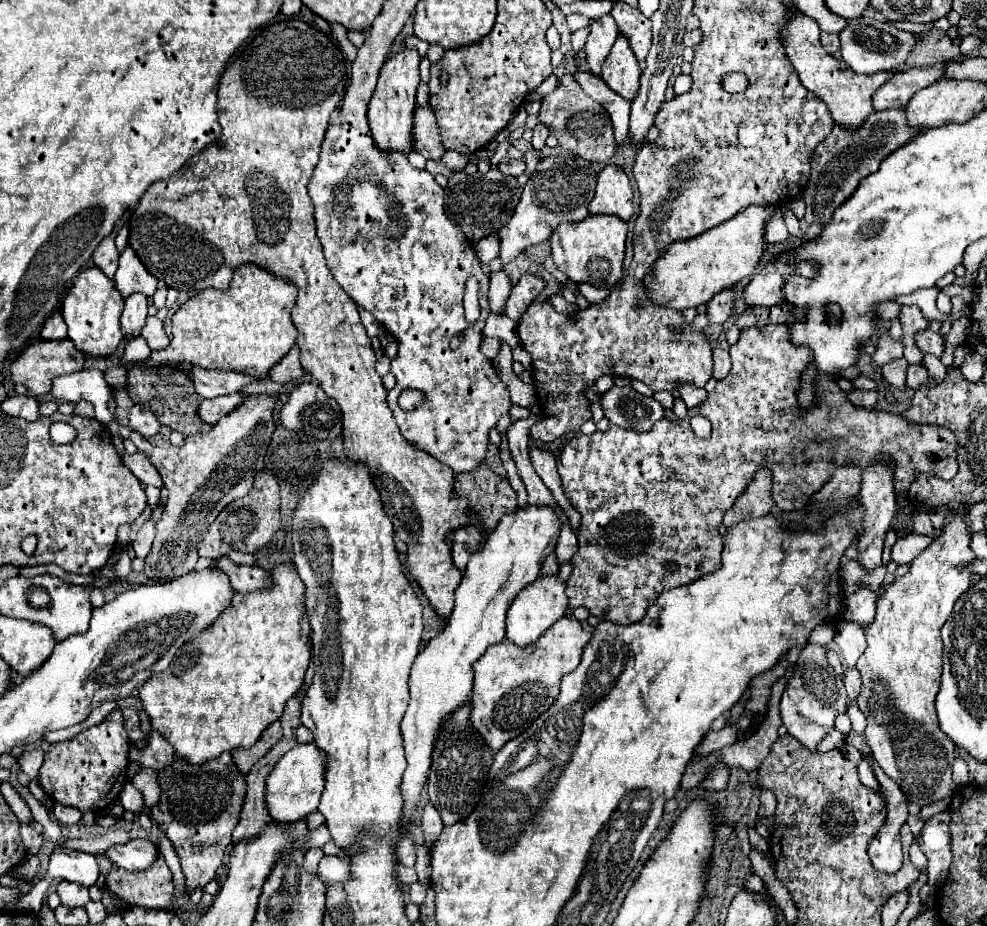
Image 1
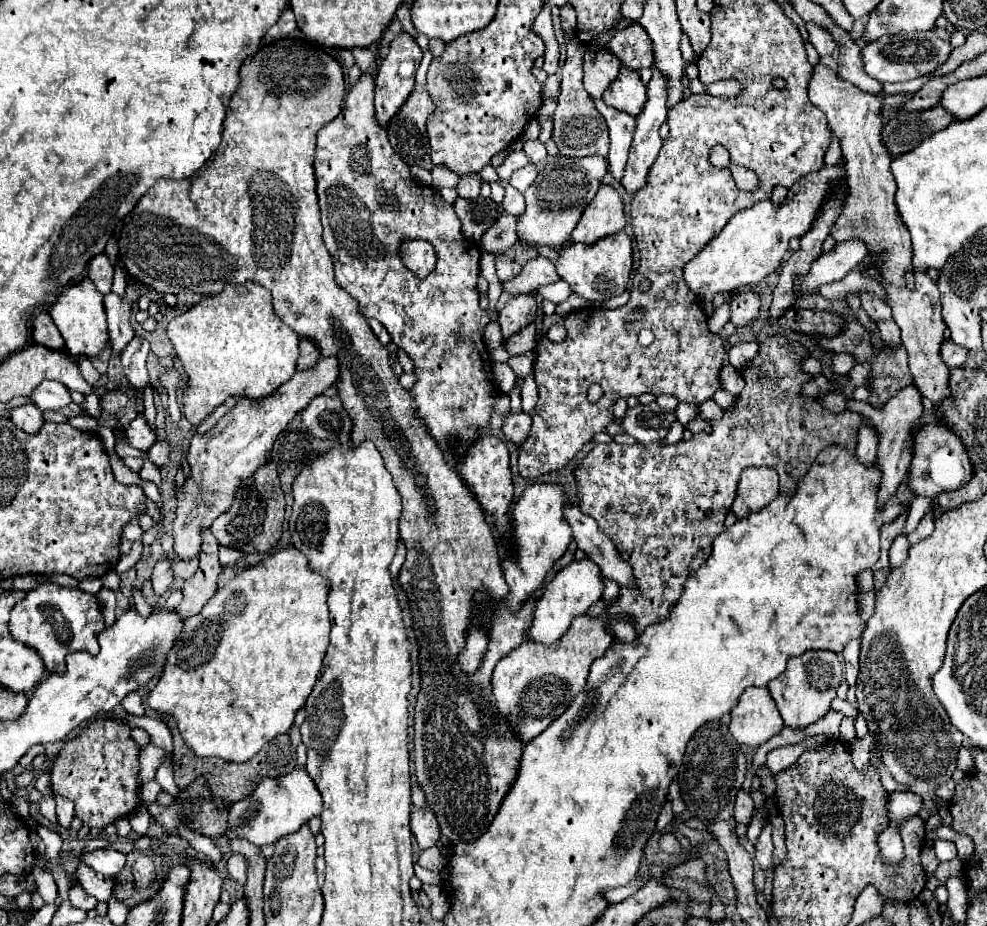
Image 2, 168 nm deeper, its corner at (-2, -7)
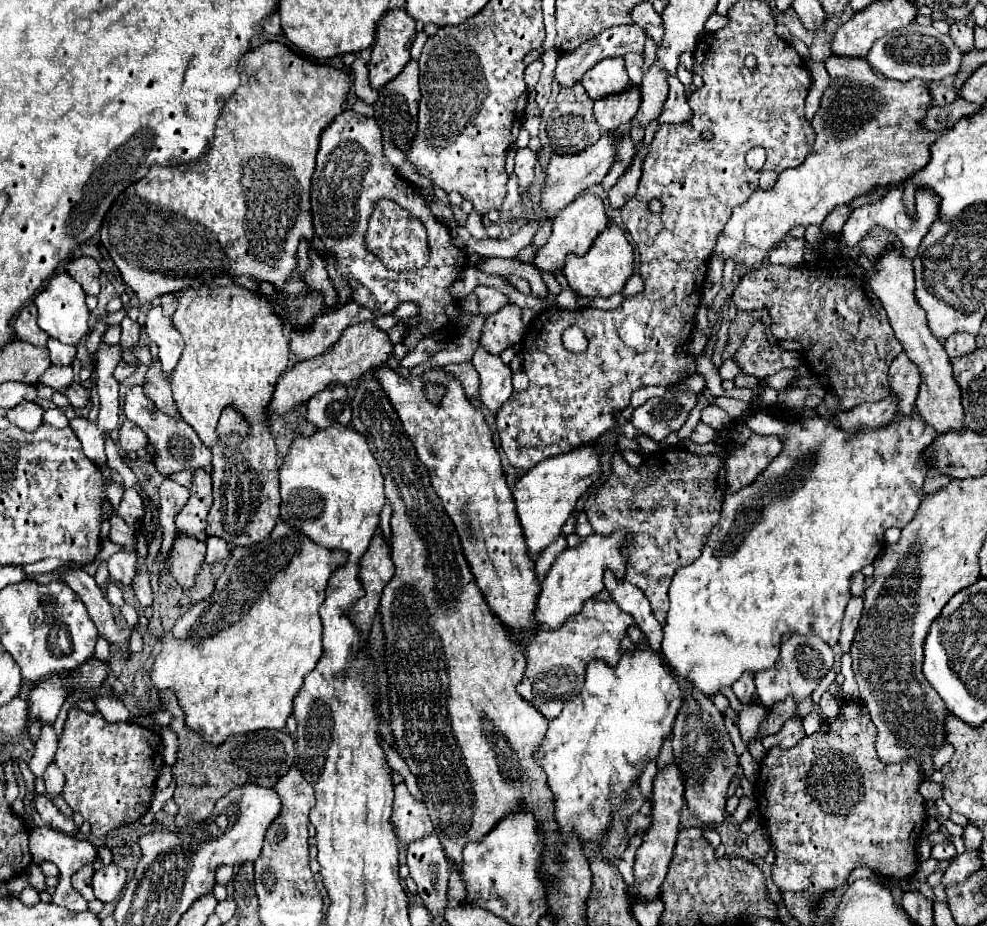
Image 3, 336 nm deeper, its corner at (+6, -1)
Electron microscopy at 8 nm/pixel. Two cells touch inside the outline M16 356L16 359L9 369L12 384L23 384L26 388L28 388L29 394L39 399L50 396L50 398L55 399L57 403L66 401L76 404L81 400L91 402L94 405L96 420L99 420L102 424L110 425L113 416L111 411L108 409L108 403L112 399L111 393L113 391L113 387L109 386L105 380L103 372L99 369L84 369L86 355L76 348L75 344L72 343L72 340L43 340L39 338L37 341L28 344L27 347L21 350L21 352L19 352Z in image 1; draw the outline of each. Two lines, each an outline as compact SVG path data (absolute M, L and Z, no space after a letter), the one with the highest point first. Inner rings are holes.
M39 338L37 341L28 344L16 356L9 369L12 384L23 384L28 388L29 394L39 399L49 396L55 377L79 372L84 369L86 360L86 355L80 352L70 339L43 340Z
M86 368L55 377L49 396L57 403L66 401L76 404L81 400L91 402L94 405L96 420L110 425L113 416L108 409L108 403L112 399L112 391L113 387L109 386L102 371Z

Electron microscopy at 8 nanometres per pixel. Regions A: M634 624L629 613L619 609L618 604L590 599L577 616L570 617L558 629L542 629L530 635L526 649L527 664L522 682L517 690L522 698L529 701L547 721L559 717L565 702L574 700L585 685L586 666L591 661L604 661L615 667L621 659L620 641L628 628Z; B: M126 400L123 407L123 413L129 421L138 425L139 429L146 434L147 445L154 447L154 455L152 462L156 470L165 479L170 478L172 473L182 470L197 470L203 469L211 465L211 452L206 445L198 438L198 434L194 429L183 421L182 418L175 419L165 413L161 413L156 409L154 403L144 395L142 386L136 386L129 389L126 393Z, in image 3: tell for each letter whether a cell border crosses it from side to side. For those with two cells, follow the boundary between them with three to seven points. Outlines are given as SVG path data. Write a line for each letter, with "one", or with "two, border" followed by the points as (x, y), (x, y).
A: one
B: one

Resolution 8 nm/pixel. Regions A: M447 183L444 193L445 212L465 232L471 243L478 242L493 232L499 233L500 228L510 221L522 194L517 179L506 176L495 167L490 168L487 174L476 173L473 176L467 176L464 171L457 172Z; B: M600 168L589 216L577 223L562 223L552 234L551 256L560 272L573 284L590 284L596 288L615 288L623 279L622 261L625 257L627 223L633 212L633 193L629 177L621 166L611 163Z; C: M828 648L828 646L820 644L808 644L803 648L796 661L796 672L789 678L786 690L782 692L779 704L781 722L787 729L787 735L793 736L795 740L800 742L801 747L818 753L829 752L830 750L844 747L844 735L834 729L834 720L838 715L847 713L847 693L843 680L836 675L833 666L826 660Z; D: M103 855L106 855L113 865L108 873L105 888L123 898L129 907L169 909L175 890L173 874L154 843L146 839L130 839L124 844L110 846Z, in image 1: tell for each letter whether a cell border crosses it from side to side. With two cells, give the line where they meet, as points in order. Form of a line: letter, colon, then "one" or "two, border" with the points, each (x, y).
A: one
B: two, border (589, 215), (615, 215), (625, 222)
C: two, border (835, 729), (832, 729), (818, 743), (815, 750)
D: two, border (160, 856), (145, 870), (129, 871), (123, 867), (113, 866)

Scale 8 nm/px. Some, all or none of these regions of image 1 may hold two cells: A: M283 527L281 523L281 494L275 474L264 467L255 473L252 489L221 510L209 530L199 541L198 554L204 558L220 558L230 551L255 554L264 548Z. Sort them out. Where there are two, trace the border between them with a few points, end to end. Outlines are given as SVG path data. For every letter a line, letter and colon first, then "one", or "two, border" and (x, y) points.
A: one

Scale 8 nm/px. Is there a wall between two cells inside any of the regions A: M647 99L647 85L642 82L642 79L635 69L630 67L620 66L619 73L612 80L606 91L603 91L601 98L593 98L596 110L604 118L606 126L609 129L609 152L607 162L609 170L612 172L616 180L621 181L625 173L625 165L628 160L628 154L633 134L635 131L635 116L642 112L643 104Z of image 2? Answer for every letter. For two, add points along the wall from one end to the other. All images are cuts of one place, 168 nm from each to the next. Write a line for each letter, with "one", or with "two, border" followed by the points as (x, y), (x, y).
A: two, border (600, 98), (610, 106), (634, 116)

